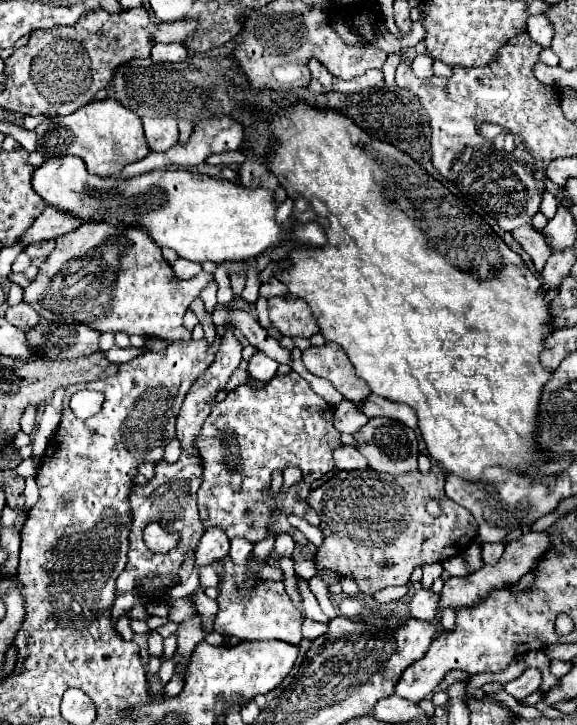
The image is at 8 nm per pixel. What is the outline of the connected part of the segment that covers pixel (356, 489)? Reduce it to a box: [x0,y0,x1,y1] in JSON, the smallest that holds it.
[308,467,478,595]

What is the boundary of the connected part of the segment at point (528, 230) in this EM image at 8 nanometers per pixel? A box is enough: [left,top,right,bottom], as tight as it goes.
[512,225,550,273]

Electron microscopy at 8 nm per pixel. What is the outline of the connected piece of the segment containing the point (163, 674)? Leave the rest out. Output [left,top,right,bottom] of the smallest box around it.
[158,659,174,687]

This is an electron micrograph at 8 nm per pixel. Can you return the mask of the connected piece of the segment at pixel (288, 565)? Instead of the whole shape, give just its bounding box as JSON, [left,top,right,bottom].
[279,557,302,611]

